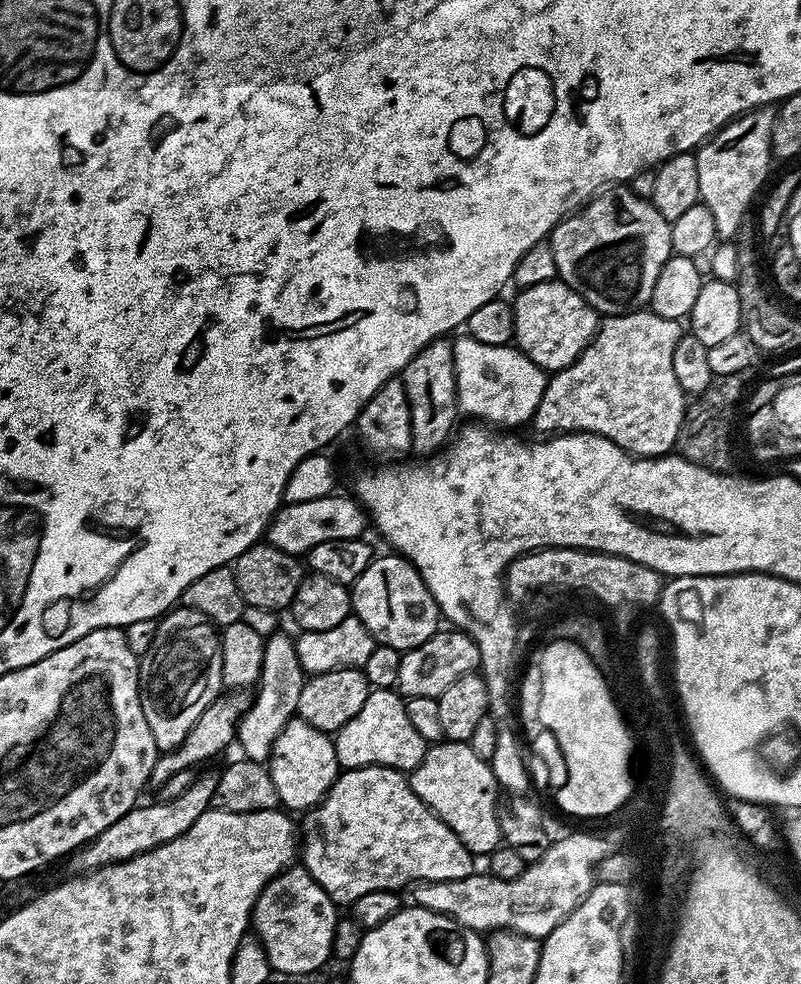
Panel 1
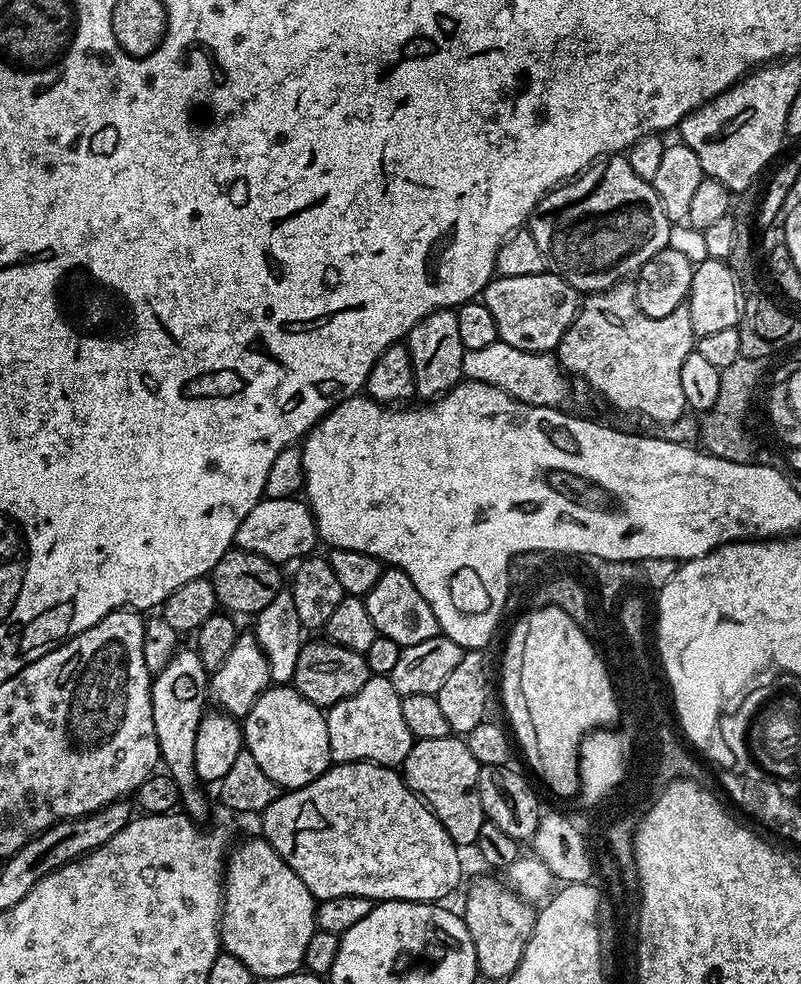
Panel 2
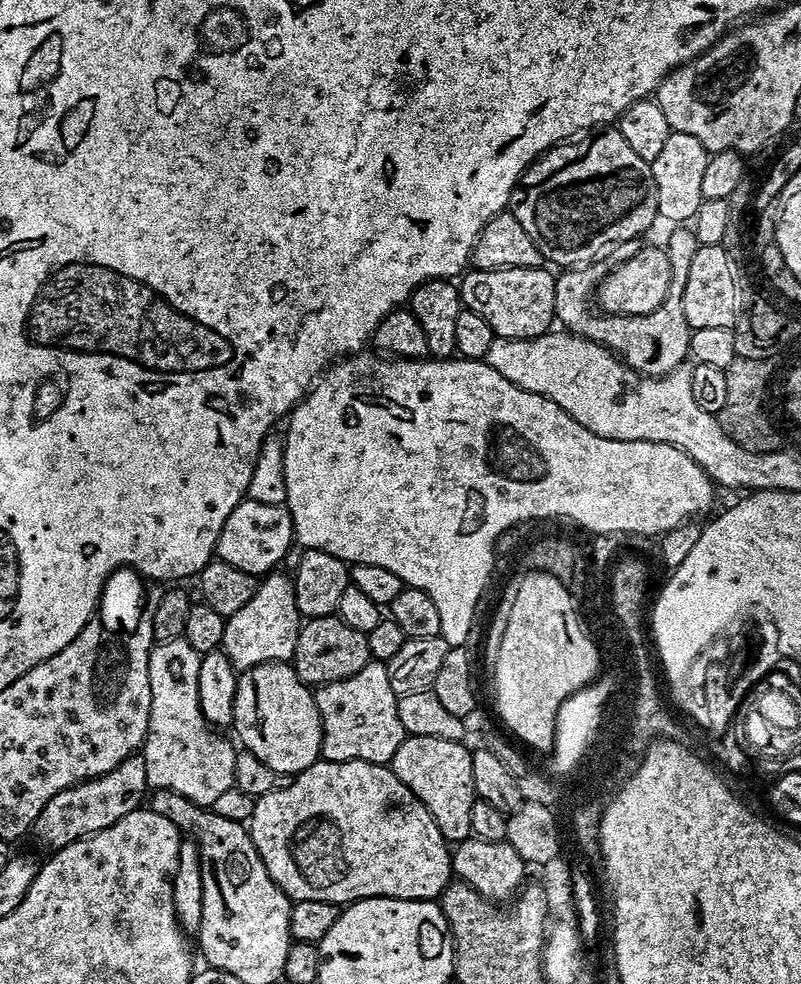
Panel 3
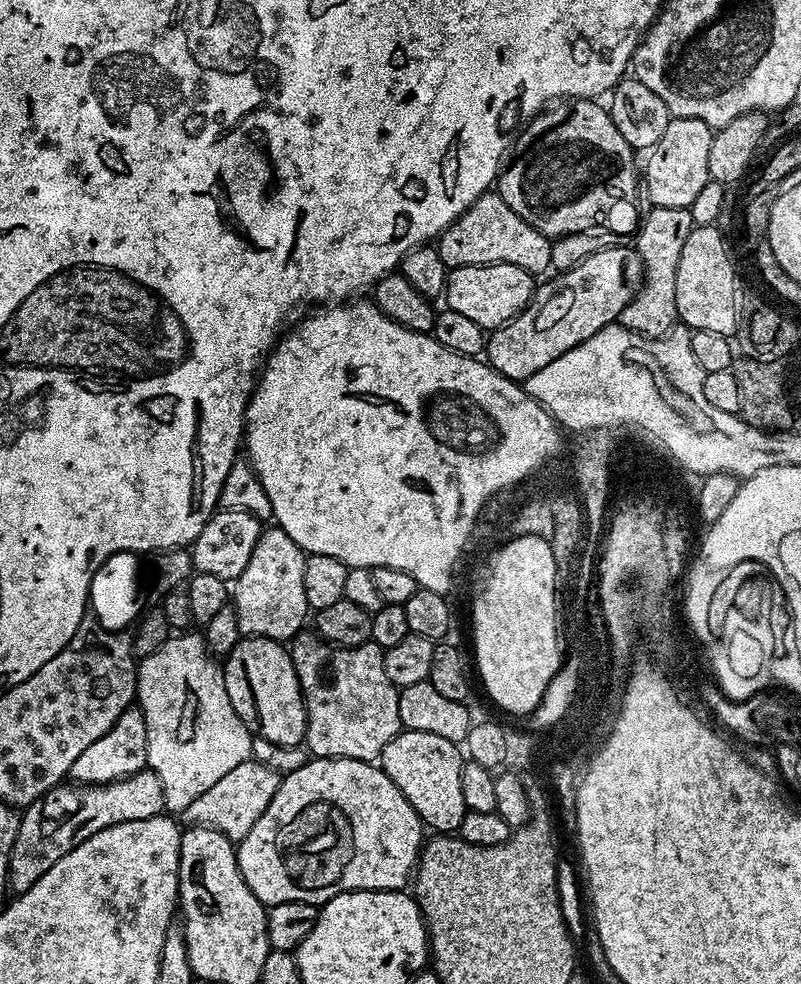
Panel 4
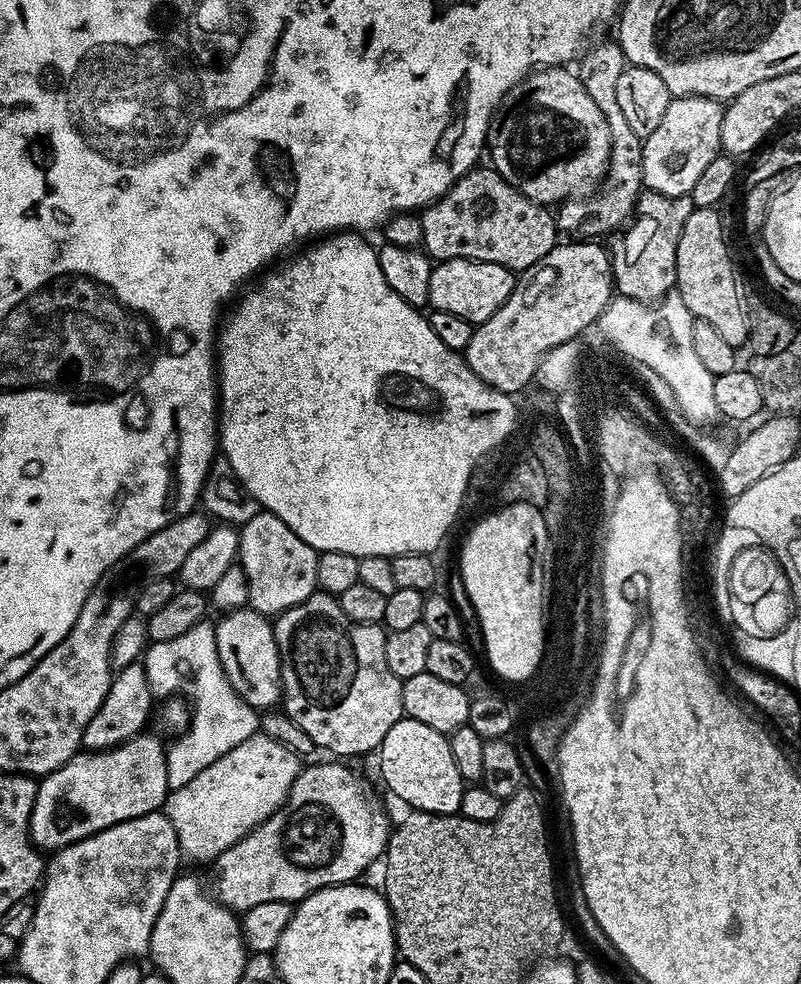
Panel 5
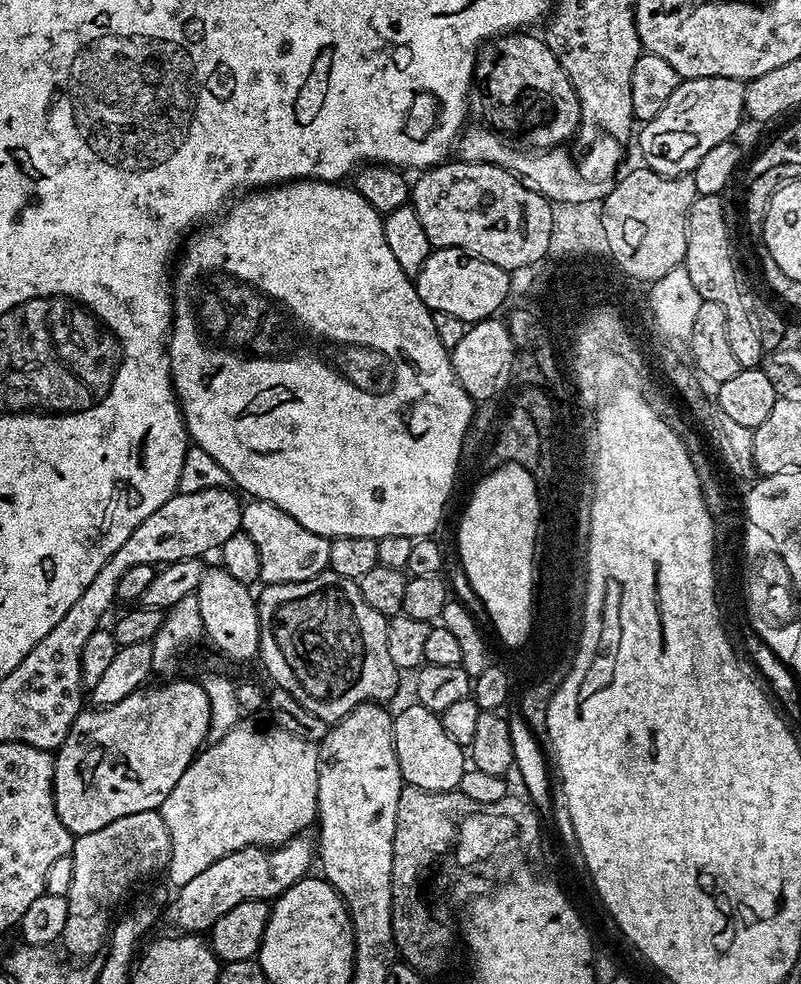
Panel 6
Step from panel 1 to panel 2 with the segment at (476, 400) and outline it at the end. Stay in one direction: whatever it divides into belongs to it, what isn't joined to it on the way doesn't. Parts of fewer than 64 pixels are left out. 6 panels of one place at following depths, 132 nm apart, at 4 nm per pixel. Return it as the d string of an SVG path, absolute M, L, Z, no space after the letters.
M499 342L486 346L483 350L465 352L464 375L469 380L498 386L498 390L502 390L513 400L547 408L560 408L563 405L563 400L568 396L568 383L570 383L555 355L518 350L514 346Z

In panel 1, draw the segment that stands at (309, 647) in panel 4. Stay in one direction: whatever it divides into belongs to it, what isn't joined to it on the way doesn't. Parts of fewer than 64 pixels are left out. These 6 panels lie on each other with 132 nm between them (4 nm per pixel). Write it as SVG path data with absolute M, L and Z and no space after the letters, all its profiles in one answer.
M372 688L369 691L362 710L358 710L358 714L354 714L354 718L350 718L346 726L342 726L334 733L336 761L339 762L341 769L378 766L379 768L394 768L398 772L408 774L418 766L418 762L422 762L422 758L428 753L430 744L422 738L422 734L418 734L418 730L414 730L410 717L406 715L404 701L405 697L399 691L390 688Z

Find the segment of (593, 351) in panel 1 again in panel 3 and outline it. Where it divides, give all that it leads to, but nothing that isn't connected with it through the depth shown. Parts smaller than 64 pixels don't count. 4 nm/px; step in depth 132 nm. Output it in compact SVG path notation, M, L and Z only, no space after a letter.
M676 226L672 233L668 236L668 244L666 243L666 251L668 257L670 258L670 268L672 270L671 286L672 289L668 292L668 297L664 299L664 304L658 310L654 310L650 314L645 316L610 316L607 314L595 314L596 316L588 316L588 300L590 304L590 297L594 292L594 284L588 281L588 271L589 269L584 266L577 266L575 268L570 268L561 271L559 275L556 276L556 297L554 298L554 306L556 307L555 319L558 321L559 327L561 329L567 330L574 336L583 336L586 340L592 340L595 344L601 344L604 348L609 348L612 352L616 353L621 360L624 361L628 367L635 370L635 372L640 373L642 376L665 376L666 373L674 371L674 369L681 367L689 359L690 353L688 351L688 343L692 337L691 331L689 329L688 323L686 322L686 310L682 310L682 294L684 293L684 287L686 286L686 277L690 275L690 261L694 259L694 254L700 248L701 244L696 241L696 233L691 227L688 226Z

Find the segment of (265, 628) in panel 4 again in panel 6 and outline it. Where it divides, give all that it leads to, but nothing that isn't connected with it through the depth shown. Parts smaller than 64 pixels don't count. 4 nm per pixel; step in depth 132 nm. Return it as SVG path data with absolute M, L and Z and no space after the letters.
M249 499L240 509L240 526L253 539L254 546L258 546L261 585L306 582L306 578L314 578L328 568L332 540L322 534L314 534L314 530L306 530L302 522L294 522L286 510L270 502Z

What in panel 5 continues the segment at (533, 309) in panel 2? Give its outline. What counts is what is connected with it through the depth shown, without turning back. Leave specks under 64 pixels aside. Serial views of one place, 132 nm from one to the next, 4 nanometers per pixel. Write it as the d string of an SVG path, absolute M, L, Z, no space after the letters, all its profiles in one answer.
M441 260L430 274L429 305L466 318L473 326L486 322L510 298L517 277L511 268L503 268L481 260Z

